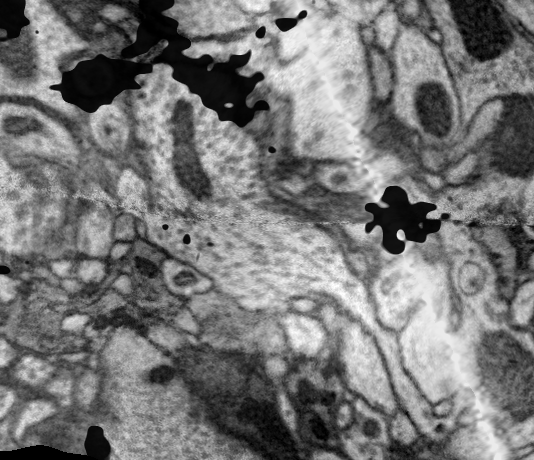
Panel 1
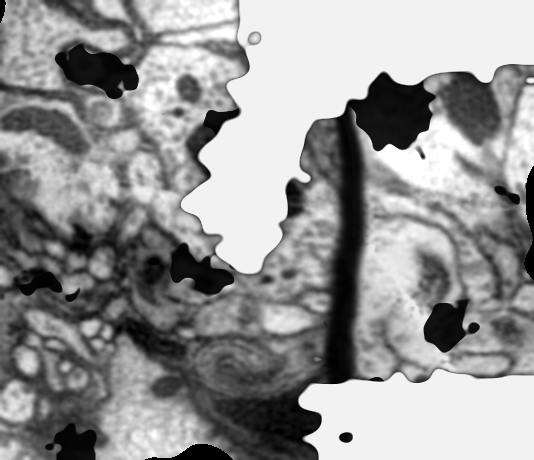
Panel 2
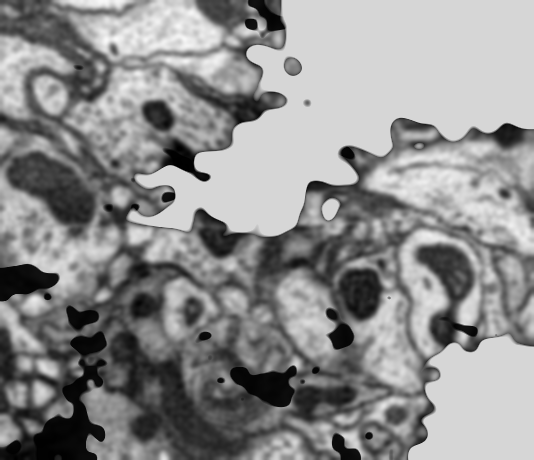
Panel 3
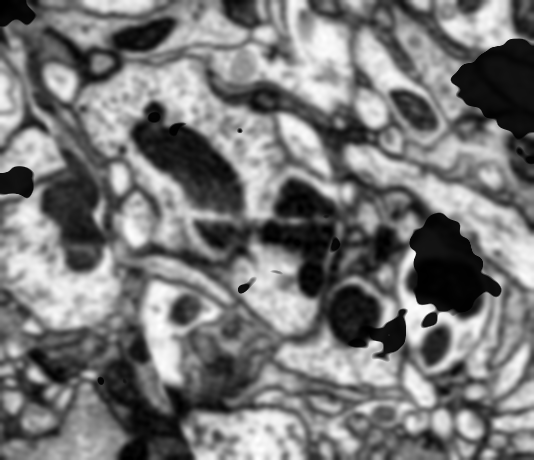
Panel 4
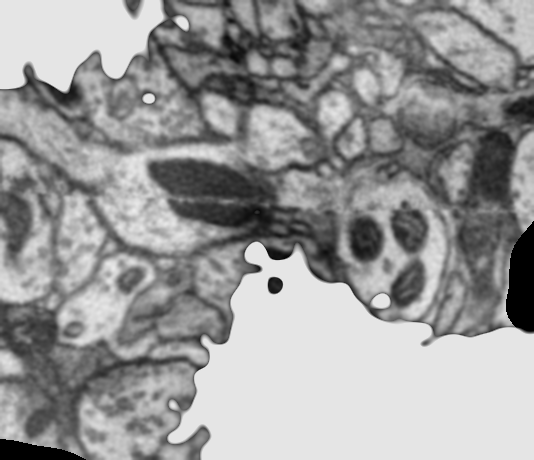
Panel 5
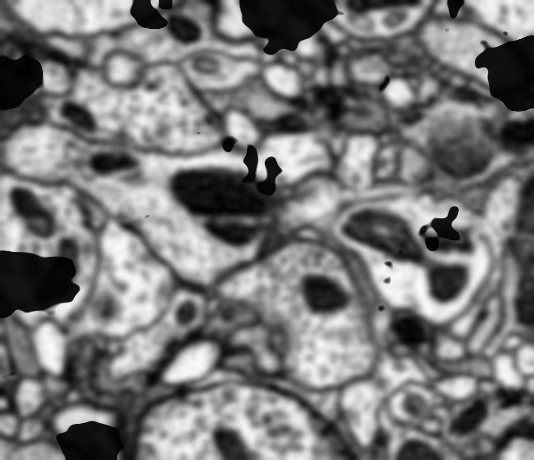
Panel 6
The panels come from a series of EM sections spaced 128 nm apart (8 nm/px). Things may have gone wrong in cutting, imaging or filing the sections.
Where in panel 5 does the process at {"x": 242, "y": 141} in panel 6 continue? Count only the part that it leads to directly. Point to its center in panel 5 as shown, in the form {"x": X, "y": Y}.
{"x": 223, "y": 116}

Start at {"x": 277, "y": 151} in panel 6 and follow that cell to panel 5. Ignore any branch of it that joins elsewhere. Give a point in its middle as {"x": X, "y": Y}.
{"x": 277, "y": 139}

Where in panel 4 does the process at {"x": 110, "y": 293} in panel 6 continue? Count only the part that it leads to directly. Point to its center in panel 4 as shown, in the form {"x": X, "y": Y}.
{"x": 135, "y": 217}

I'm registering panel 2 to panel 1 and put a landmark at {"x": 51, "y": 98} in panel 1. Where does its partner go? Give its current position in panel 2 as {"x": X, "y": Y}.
{"x": 55, "y": 91}

